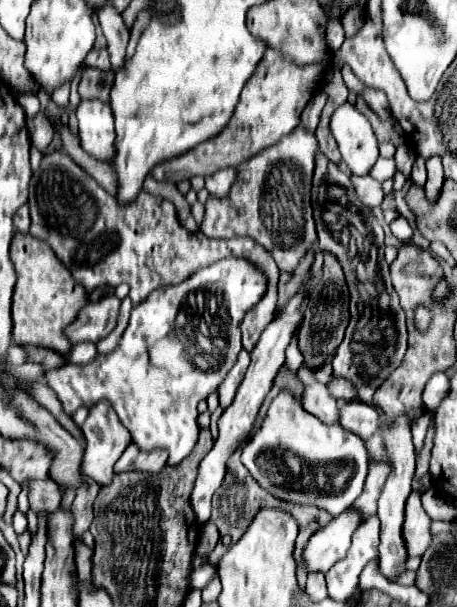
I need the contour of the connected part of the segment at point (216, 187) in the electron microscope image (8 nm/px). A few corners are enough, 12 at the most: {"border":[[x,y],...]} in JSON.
{"border":[[236,167],[206,177],[206,189],[224,197],[236,183]]}

